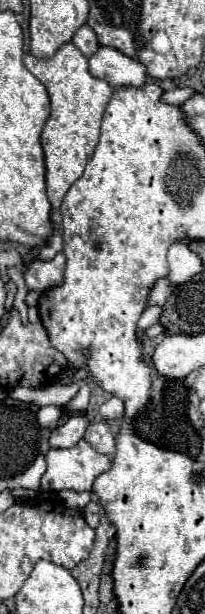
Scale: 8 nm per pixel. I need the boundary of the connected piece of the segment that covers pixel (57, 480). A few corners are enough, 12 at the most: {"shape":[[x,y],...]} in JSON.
{"shape":[[84,439],[50,449],[44,491],[92,491],[110,459]]}

